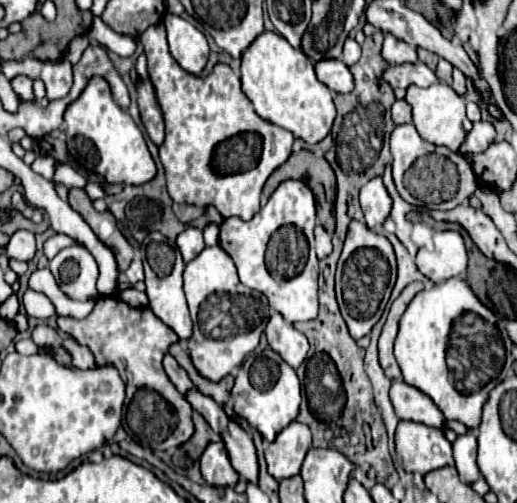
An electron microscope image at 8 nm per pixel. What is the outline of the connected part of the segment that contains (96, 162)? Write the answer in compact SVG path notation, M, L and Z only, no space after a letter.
M99 76L91 78L75 102L63 114L65 142L69 154L87 170L103 176L109 184L145 184L155 178L157 168L147 150L145 138L133 118L115 104L107 82Z

